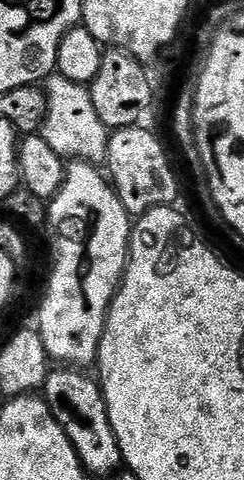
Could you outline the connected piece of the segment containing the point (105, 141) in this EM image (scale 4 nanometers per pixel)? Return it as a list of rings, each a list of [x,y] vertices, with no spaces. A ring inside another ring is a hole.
[[[58,75],[48,77],[45,88],[47,114],[41,130],[45,143],[49,143],[49,147],[53,147],[53,151],[57,151],[64,159],[82,159],[92,163],[106,162],[111,133],[105,127],[105,123],[101,123],[101,118],[93,107],[90,88]]]

